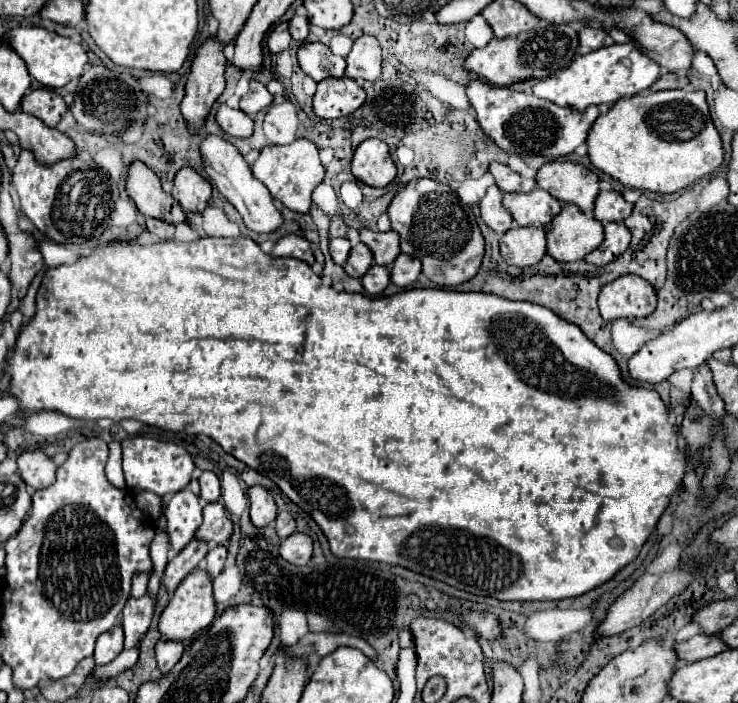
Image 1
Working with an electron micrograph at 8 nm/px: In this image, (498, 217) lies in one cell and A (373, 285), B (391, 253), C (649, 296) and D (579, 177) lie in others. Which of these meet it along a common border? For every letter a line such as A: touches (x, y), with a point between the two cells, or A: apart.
A: apart
B: apart
C: apart
D: apart

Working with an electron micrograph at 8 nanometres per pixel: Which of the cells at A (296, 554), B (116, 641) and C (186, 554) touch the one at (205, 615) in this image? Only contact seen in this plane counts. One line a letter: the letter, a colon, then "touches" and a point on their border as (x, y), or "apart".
A: apart
B: apart
C: touches (185, 577)

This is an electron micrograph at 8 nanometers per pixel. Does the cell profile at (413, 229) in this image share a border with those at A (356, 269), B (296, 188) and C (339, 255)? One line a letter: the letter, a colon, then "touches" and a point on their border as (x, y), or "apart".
A: apart
B: apart
C: apart

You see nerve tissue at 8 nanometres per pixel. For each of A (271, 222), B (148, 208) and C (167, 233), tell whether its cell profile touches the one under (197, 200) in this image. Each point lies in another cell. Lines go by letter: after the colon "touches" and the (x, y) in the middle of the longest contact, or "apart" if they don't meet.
A: touches (210, 182)
B: touches (178, 203)
C: apart

